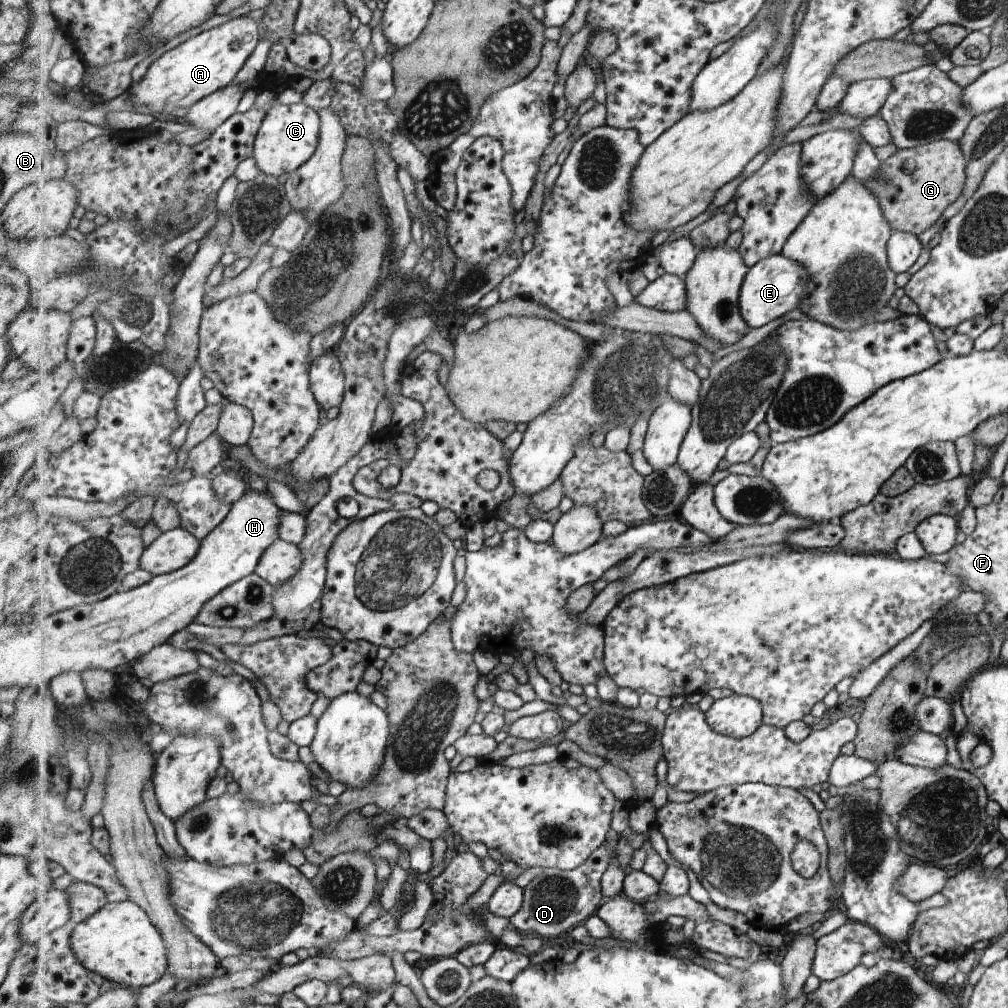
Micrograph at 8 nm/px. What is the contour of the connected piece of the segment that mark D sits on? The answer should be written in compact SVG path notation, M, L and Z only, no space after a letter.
M605 841L581 866L573 870L544 867L524 888L523 906L509 919L509 922L523 936L537 936L545 940L557 938L563 932L585 924L605 902L602 894L602 876L610 867L613 851L614 846Z

